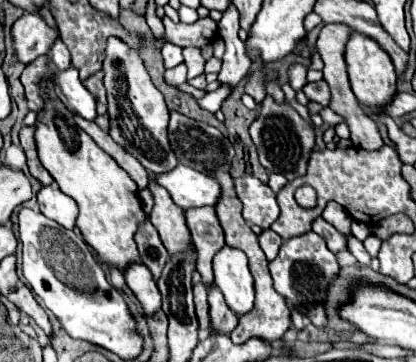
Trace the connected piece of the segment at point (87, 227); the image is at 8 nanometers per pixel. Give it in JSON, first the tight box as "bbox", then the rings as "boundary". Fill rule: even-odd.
{"bbox":[34,77,146,271],"boundary":[[[52,77],[40,81],[40,95],[44,99],[44,109],[38,111],[34,125],[40,163],[54,177],[60,191],[76,201],[80,209],[76,227],[82,231],[84,241],[94,247],[104,263],[110,263],[124,271],[132,261],[140,259],[134,243],[134,233],[138,229],[138,223],[146,217],[140,207],[136,183],[116,165],[116,161],[106,151],[94,143],[88,133],[84,133],[74,123],[74,113],[68,111],[54,93]]]}

